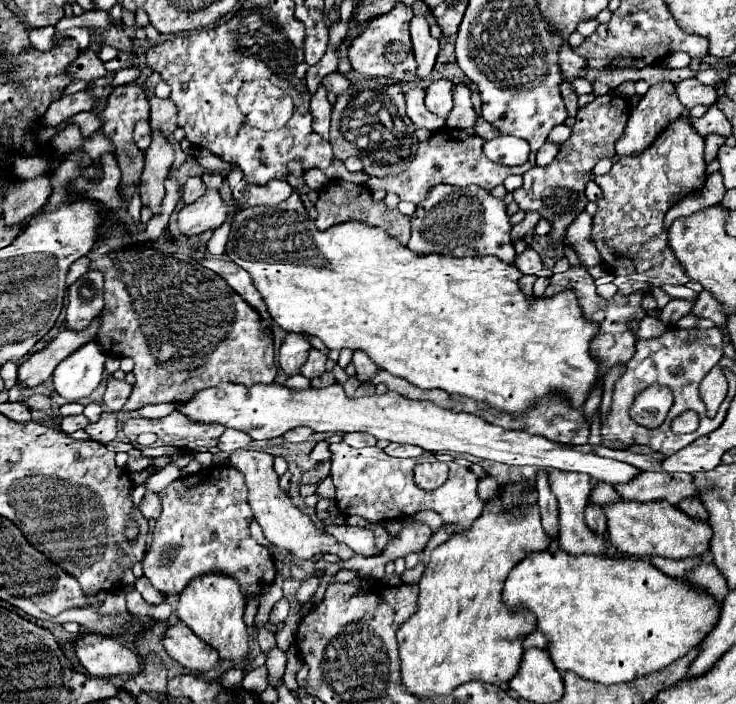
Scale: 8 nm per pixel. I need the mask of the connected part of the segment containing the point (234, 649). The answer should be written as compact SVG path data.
M204 574L180 594L176 616L208 646L212 646L220 660L238 660L248 654L248 628L244 624L246 598L234 578L222 574Z

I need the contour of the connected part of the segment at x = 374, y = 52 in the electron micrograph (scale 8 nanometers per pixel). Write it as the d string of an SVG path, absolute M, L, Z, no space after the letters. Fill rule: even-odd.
M394 4L394 8L386 14L380 14L372 20L364 22L364 28L360 30L360 34L352 40L348 58L352 68L358 74L364 76L372 76L372 78L388 78L394 82L414 82L418 80L416 76L416 60L414 60L414 52L412 52L412 40L410 40L410 30L408 24L412 20L414 12L412 6L406 4Z

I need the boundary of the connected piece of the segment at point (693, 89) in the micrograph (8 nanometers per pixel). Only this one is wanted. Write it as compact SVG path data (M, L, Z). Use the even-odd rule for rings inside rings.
M688 78L688 80L678 82L678 84L676 84L676 92L678 92L680 102L682 102L686 108L698 106L698 104L712 106L712 104L716 102L716 98L718 98L714 86L704 86L704 84L700 84L696 78Z

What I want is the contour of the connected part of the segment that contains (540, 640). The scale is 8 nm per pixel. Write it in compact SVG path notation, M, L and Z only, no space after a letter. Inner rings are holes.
M536 630L536 632L530 632L530 634L522 640L522 646L524 646L524 648L530 648L530 646L546 648L546 638L544 638L544 634L542 634L540 630Z

